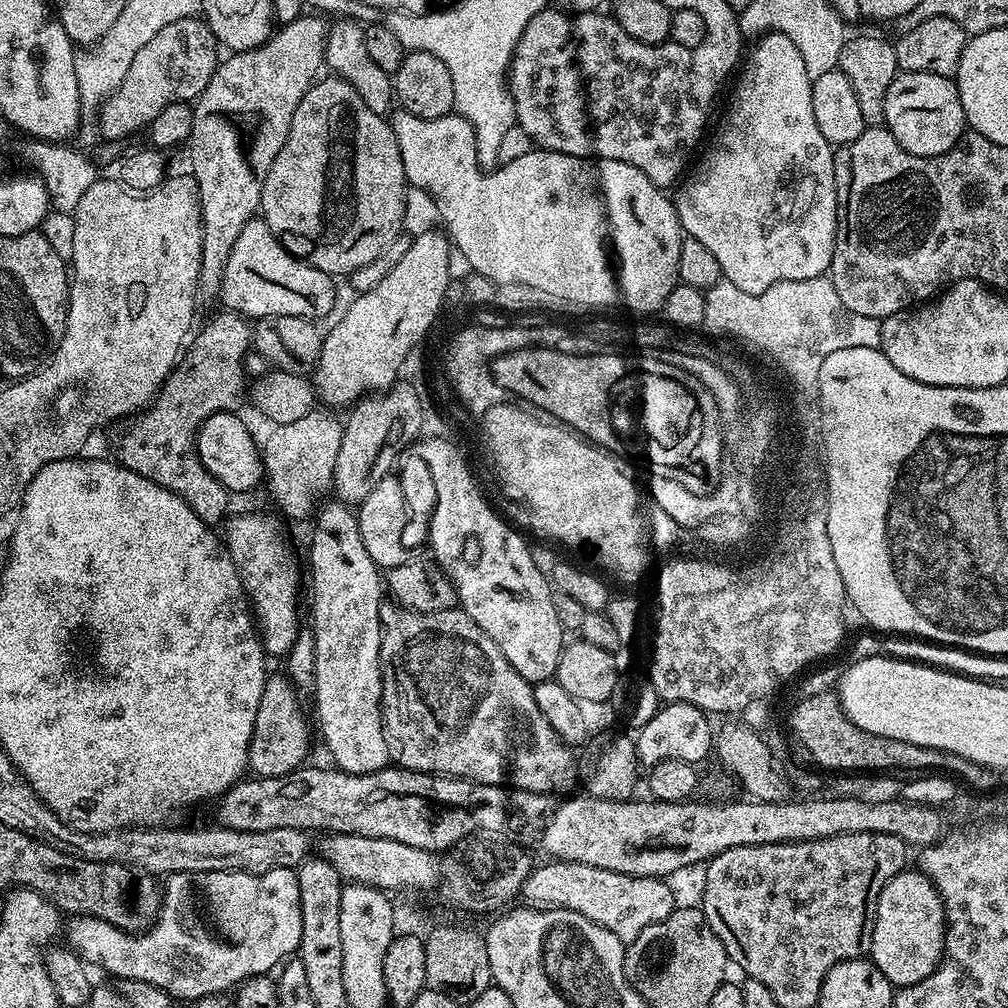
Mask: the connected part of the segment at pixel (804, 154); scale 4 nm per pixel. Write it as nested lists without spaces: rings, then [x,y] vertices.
[[[766,32],[755,41],[752,49],[747,49],[739,69],[740,81],[736,84],[733,104],[724,116],[724,125],[716,132],[716,141],[708,148],[704,161],[691,169],[692,177],[675,189],[674,203],[680,219],[680,227],[687,235],[698,238],[702,246],[707,246],[714,258],[718,258],[718,266],[723,279],[734,282],[738,290],[746,290],[746,294],[762,294],[770,290],[778,282],[787,280],[805,280],[825,275],[832,267],[832,255],[836,245],[836,183],[834,182],[834,148],[822,138],[822,130],[818,130],[818,122],[814,122],[814,102],[812,101],[812,80],[806,74],[806,62],[802,62],[802,54],[798,54],[798,46],[786,38],[781,32]]]

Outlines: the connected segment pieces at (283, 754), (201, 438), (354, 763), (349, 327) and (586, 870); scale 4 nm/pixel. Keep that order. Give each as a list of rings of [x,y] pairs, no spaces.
[[[265,675],[248,747],[248,768],[253,777],[278,778],[282,774],[290,774],[307,761],[304,759],[308,756],[308,724],[304,721],[304,712],[296,695],[298,689],[287,675]]]
[[[219,412],[206,418],[196,432],[196,453],[202,466],[206,466],[206,470],[210,470],[210,474],[214,474],[214,478],[232,494],[248,492],[259,484],[261,487],[264,480],[264,461],[258,440],[252,437],[242,417],[235,412]]]
[[[332,502],[329,508],[321,507],[315,513],[316,525],[312,528],[312,545],[308,548],[308,564],[312,567],[312,625],[310,631],[314,638],[314,682],[312,688],[316,692],[316,720],[320,723],[320,736],[332,755],[331,763],[341,772],[350,774],[366,774],[377,772],[380,768],[387,768],[390,764],[384,727],[382,726],[382,714],[380,713],[380,695],[382,694],[382,674],[380,673],[380,605],[382,603],[382,572],[375,562],[366,554],[366,546],[362,546],[362,534],[358,530],[356,512],[351,507],[340,502]]]
[[[431,230],[411,241],[405,257],[380,282],[368,291],[361,291],[356,301],[344,312],[344,317],[323,337],[320,356],[314,369],[314,391],[328,404],[351,405],[368,394],[379,394],[397,383],[403,359],[412,352],[419,340],[432,328],[440,307],[445,307],[445,296],[450,281],[450,241],[443,231]]]
[[[552,860],[533,867],[524,883],[523,899],[534,908],[565,908],[590,918],[598,926],[610,930],[625,946],[632,943],[646,926],[662,922],[678,907],[671,883],[655,876],[627,876],[614,870],[598,870],[598,866],[586,866],[582,862]]]

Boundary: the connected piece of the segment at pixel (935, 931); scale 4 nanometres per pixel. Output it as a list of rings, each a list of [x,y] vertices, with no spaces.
[[[919,870],[899,872],[878,894],[870,959],[897,989],[914,986],[943,960],[945,927],[944,903],[928,877]]]

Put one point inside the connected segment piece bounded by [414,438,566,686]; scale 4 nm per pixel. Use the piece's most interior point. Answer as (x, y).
(497, 582)

